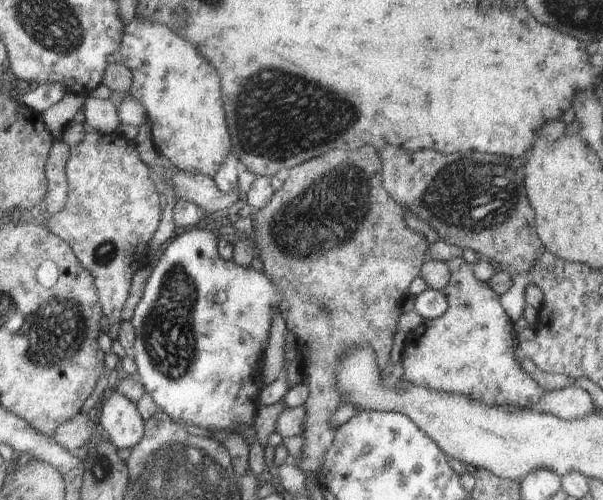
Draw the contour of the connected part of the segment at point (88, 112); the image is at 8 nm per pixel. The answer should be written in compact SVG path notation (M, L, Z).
M87 96L81 119L90 130L113 135L119 132L122 124L118 108L110 99Z

